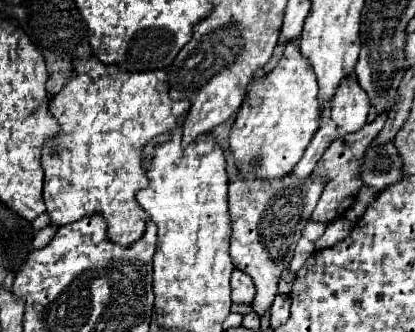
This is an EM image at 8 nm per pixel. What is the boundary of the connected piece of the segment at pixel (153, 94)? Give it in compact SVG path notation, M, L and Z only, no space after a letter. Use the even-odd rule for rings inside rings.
M98 58L74 62L74 76L50 100L50 114L60 124L60 132L46 142L42 150L44 168L44 204L50 226L66 226L84 216L100 214L108 224L108 240L112 244L130 246L144 234L146 212L136 202L136 192L146 186L144 148L158 134L178 128L178 120L186 118L190 102L174 102L168 98L168 80L164 70L154 72L122 72L114 64L102 64Z

